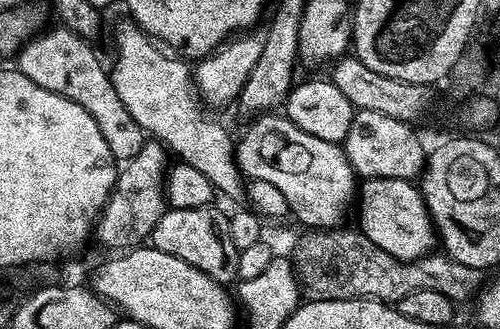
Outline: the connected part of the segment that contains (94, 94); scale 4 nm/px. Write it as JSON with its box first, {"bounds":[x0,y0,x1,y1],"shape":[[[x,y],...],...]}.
{"bounds":[16,24,148,164],"shape":[[[61,24],[55,27],[55,30],[46,28],[35,34],[18,51],[16,68],[21,74],[28,76],[32,84],[40,84],[40,88],[48,88],[48,92],[56,92],[80,104],[80,108],[84,108],[84,112],[88,112],[88,116],[96,120],[100,136],[104,136],[104,144],[108,144],[114,159],[122,164],[132,160],[132,156],[136,156],[136,152],[140,152],[140,148],[144,148],[148,141],[146,131],[140,128],[140,124],[136,124],[132,112],[124,108],[124,100],[116,96],[116,88],[107,67],[102,67],[97,52],[90,47],[91,43]]]}

